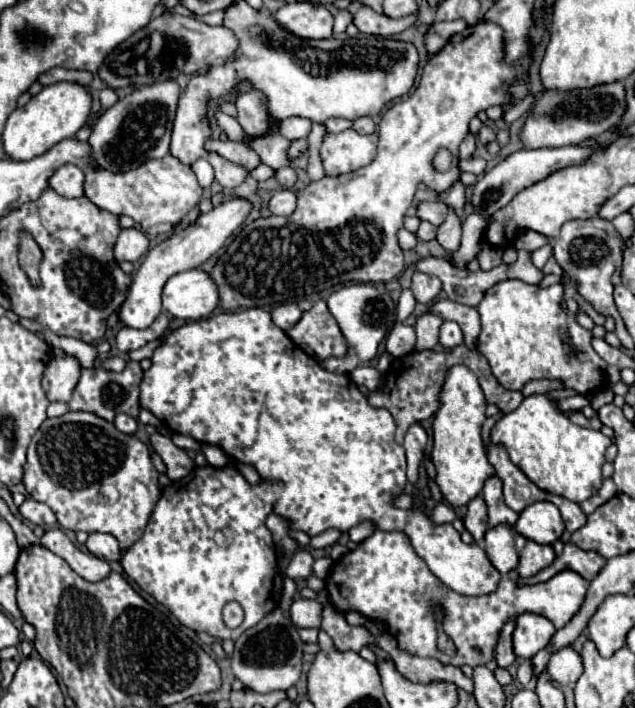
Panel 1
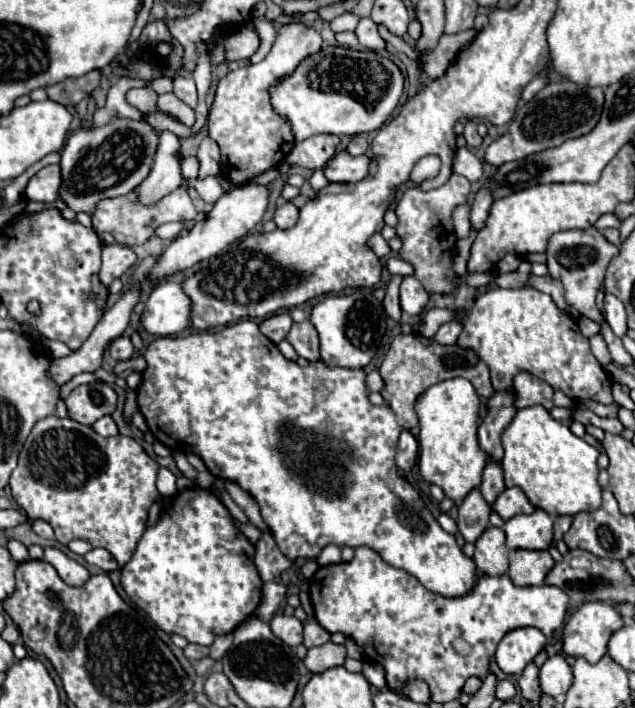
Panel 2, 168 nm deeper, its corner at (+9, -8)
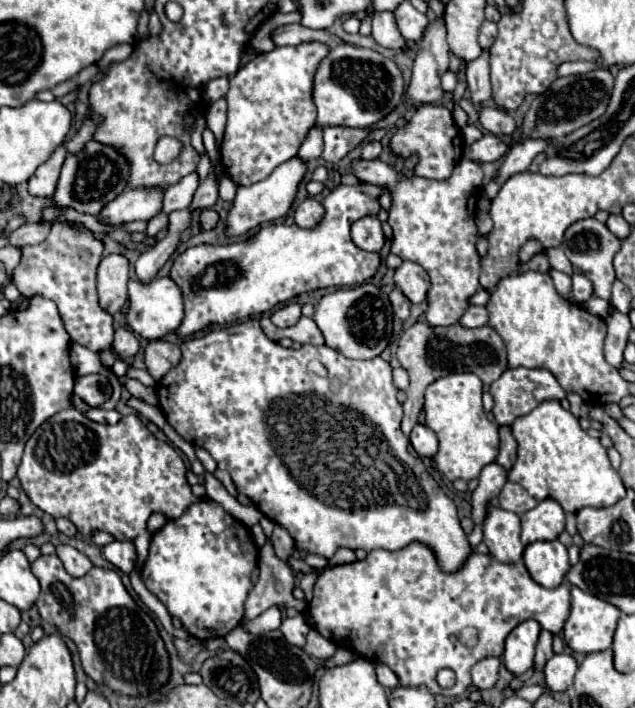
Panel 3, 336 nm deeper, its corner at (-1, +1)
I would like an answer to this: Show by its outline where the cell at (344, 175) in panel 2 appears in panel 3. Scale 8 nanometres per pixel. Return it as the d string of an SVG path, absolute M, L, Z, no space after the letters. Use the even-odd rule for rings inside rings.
M354 160L352 162L352 172L358 176L360 182L382 186L390 192L392 196L392 206L388 210L388 224L392 226L392 246L390 252L400 256L402 260L410 260L420 264L428 276L430 276L430 290L426 296L428 310L426 310L426 320L430 326L454 326L458 324L460 316L466 312L470 306L470 296L480 290L480 254L476 250L476 238L478 238L478 228L476 228L476 202L480 198L480 186L482 186L482 168L480 164L472 160L460 160L458 166L454 168L452 176L448 180L426 180L420 176L402 176L398 174L392 166L380 162L380 160Z

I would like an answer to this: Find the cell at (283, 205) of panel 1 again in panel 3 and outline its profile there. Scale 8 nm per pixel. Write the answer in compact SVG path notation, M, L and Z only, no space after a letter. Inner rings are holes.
M316 198L304 200L294 214L294 220L300 228L314 228L324 218L324 206Z

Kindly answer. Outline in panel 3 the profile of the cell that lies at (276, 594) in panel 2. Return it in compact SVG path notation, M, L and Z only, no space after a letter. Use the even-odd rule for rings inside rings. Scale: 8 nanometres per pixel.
M272 606L272 608L268 608L266 612L262 612L258 618L254 618L254 620L244 620L240 626L242 626L246 632L258 636L258 634L272 632L272 630L280 628L280 618L282 618L282 614L280 614L278 606Z

